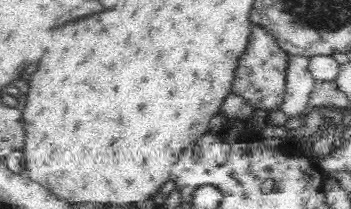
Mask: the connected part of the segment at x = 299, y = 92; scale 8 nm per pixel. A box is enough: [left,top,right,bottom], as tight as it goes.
[280,56,315,118]

